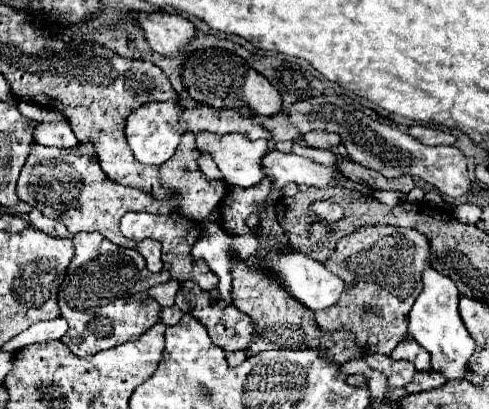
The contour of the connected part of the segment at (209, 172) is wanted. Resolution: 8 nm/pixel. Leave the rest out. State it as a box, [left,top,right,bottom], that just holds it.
[198,155,223,180]

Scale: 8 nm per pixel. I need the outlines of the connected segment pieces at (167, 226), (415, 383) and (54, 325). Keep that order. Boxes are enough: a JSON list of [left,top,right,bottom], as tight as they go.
[[120,213,218,291],[406,369,446,393],[2,317,68,351]]

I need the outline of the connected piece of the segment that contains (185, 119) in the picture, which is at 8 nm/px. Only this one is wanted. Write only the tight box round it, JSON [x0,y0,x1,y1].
[125,101,272,165]

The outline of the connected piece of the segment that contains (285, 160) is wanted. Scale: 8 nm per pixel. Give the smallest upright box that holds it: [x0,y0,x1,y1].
[264,149,332,187]

